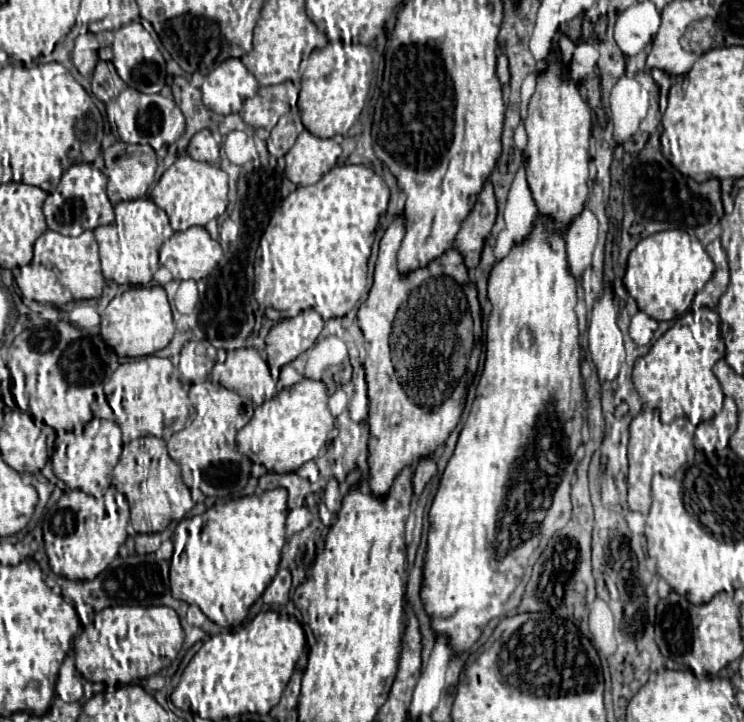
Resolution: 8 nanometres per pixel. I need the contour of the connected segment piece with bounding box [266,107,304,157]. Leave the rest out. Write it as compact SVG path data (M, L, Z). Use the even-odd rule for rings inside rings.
M294 107L288 115L282 115L276 127L270 133L270 139L266 141L270 155L282 157L288 153L288 149L294 145L298 135L304 130L297 107Z

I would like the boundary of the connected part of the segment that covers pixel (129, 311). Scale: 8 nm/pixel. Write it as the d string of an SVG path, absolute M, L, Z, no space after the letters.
M160 285L154 287L130 287L122 295L114 297L106 311L104 321L100 323L102 339L118 353L118 357L144 357L164 349L170 343L176 323L172 319L172 310L166 291Z

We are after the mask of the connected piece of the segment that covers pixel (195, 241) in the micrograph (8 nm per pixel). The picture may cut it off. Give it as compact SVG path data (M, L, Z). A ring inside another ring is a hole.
M190 227L188 231L174 233L160 247L160 263L170 269L176 281L208 277L220 259L222 247L204 227Z

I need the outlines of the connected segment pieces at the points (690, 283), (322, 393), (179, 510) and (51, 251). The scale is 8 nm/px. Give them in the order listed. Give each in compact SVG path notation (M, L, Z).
M668 229L654 233L654 235L648 235L646 239L642 239L636 245L636 249L632 251L632 255L628 259L628 267L626 267L626 275L624 275L624 287L636 299L640 311L644 311L646 315L650 315L656 321L670 321L670 319L682 315L684 311L688 311L694 295L712 277L712 271L714 271L714 263L696 237L690 237L686 231L680 231L680 229Z
M302 379L282 389L274 399L256 407L254 417L236 435L238 451L244 451L252 463L264 465L274 473L292 473L310 459L316 459L326 445L328 433L334 429L334 417L328 411L328 393L322 381Z
M152 435L124 445L120 461L112 471L112 485L120 493L124 493L124 497L128 499L130 513L132 513L132 527L136 533L160 533L170 525L170 521L180 521L194 507L194 501L190 497L190 489L180 479L180 467L166 451L166 441L152 437Z
M46 231L34 245L32 263L20 269L16 283L26 299L56 307L68 301L98 299L104 289L104 277L98 259L98 245L92 231L84 231L80 237L64 237L56 231Z

